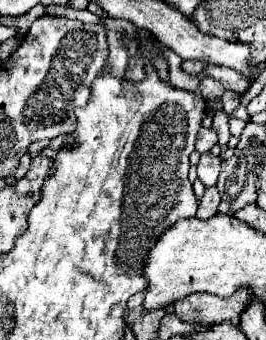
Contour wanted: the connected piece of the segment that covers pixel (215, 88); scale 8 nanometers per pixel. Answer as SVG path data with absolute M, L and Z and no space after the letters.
M203 78L201 80L201 86L195 90L195 94L199 94L199 96L203 96L203 100L215 100L215 98L221 98L223 96L223 92L225 92L225 88L223 88L223 84L221 82L217 82L217 80L213 80L213 78Z

